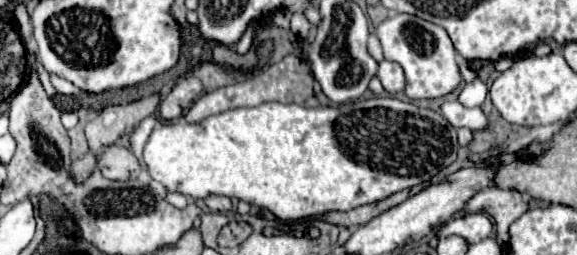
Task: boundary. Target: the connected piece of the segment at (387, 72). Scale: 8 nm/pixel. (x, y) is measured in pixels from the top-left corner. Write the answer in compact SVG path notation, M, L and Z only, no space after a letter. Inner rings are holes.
M381 61L377 77L381 79L385 91L391 93L391 95L395 95L395 93L399 93L399 91L405 89L405 75L403 75L403 69L397 63Z

